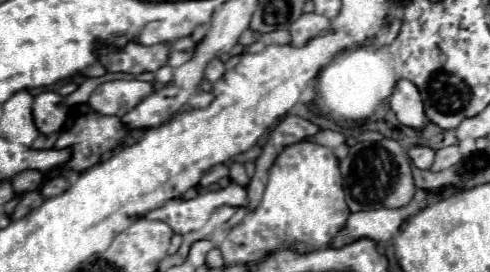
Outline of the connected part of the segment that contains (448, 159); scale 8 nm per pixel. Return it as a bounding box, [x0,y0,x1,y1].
[431,147,461,171]

